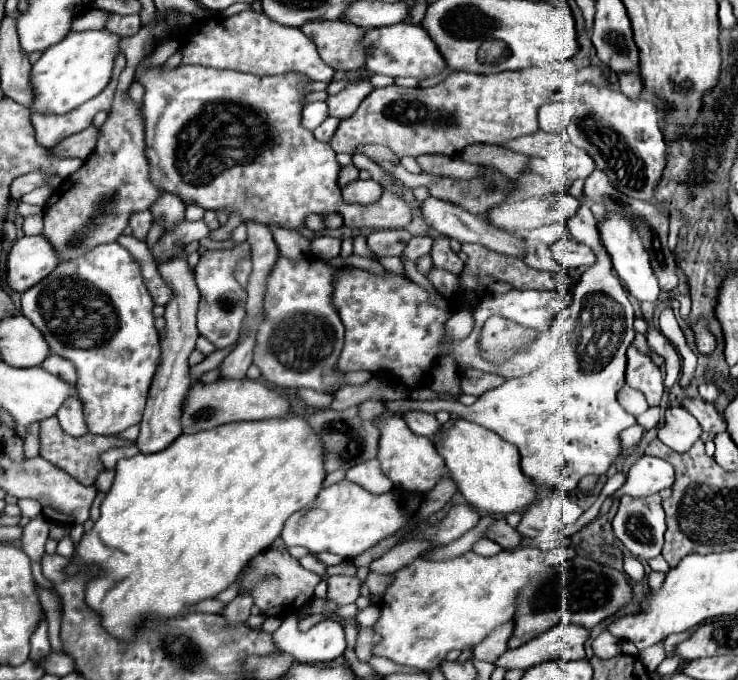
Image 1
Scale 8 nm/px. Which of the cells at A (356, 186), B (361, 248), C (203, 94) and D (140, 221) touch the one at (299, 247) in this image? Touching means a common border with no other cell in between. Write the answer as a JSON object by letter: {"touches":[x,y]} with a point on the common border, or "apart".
{"A":"apart","B":"apart","C":{"touches":[283,226]},"D":"apart"}

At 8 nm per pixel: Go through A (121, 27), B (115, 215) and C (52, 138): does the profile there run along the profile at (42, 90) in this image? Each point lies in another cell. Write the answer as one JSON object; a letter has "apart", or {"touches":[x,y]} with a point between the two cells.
{"A":{"touches":[112,33]},"B":{"touches":[119,45]},"C":{"touches":[86,100]}}

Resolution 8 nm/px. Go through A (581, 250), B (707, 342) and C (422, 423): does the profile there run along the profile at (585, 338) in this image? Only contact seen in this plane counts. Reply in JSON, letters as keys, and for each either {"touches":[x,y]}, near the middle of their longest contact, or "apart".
{"A":{"touches":[592,251]},"B":"apart","C":{"touches":[420,410]}}

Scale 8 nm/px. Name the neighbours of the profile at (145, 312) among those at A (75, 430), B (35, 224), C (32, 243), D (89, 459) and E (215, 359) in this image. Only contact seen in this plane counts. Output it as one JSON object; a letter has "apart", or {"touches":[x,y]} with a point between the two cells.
{"A":{"touches":[83,415]},"B":"apart","C":{"touches":[41,279]},"D":{"touches":[102,434]},"E":"apart"}

